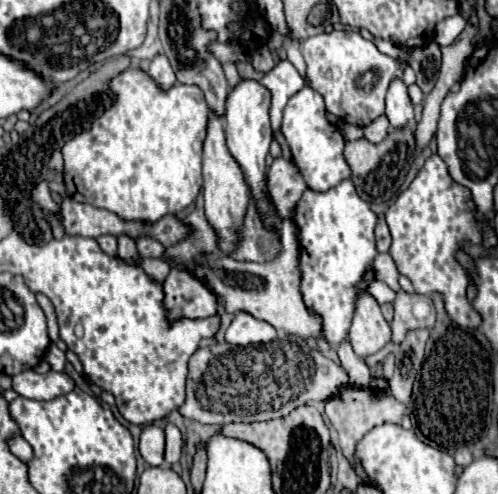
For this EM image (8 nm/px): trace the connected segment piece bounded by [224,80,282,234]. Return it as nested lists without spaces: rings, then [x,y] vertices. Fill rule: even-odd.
[[[240,80],[240,84],[230,92],[226,102],[226,144],[234,160],[240,164],[246,184],[250,188],[250,196],[256,202],[256,210],[260,214],[260,220],[266,230],[280,232],[282,218],[278,216],[268,192],[266,192],[266,154],[272,140],[272,128],[268,120],[268,108],[270,108],[270,92],[254,80]]]

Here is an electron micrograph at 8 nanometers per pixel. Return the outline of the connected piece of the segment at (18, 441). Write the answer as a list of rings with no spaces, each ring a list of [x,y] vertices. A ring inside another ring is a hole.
[[[12,436],[12,438],[8,438],[8,446],[10,446],[10,452],[12,452],[14,456],[18,456],[22,462],[28,462],[28,460],[30,460],[32,448],[30,448],[30,444],[28,444],[22,436]]]

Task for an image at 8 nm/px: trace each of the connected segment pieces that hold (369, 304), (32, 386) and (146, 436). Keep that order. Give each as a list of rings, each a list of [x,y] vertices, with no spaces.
[[[360,296],[350,328],[350,344],[360,358],[376,354],[392,338],[390,324],[384,320],[378,302],[372,296]]]
[[[34,370],[20,372],[12,376],[12,382],[14,382],[12,388],[20,396],[32,400],[52,400],[56,396],[68,394],[74,388],[74,382],[68,374],[54,372],[54,370],[50,370],[48,374],[38,374]]]
[[[144,426],[138,444],[140,456],[148,466],[162,466],[164,464],[164,430],[160,426]]]

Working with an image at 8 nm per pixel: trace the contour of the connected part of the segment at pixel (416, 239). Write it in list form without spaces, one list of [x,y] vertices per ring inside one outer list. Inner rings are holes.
[[[430,156],[408,190],[396,198],[384,216],[392,234],[390,256],[394,258],[398,272],[410,278],[414,292],[440,292],[444,296],[448,316],[462,328],[476,328],[480,324],[480,316],[472,310],[466,298],[468,276],[454,260],[454,252],[462,240],[472,240],[478,244],[482,240],[482,232],[474,220],[468,190],[452,184],[444,160],[440,160],[440,156]]]

